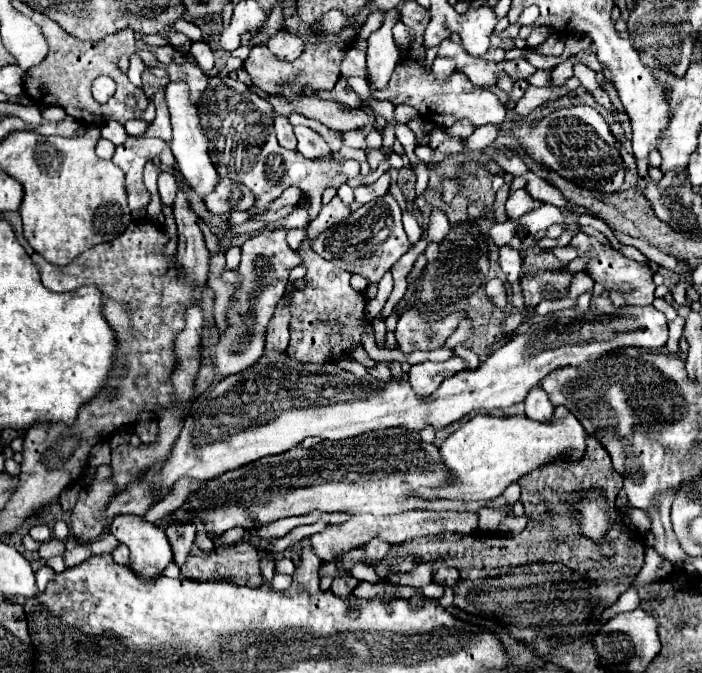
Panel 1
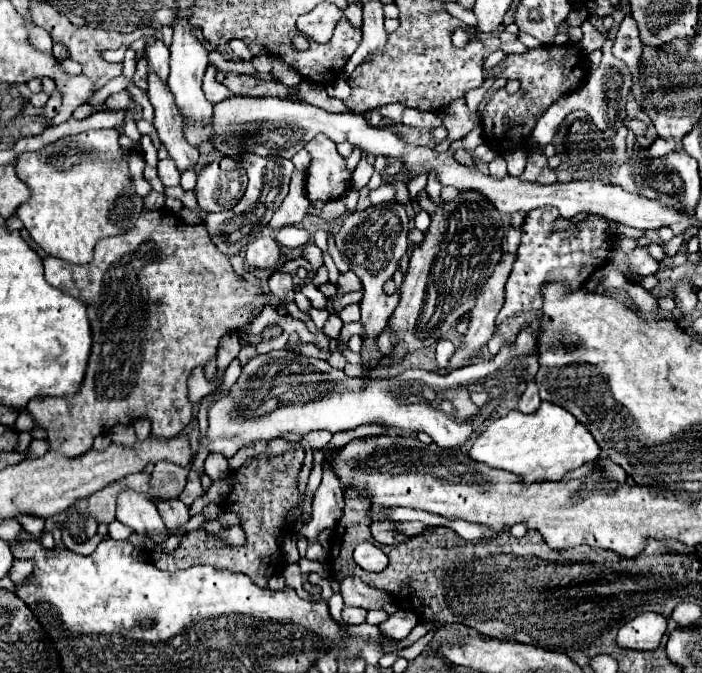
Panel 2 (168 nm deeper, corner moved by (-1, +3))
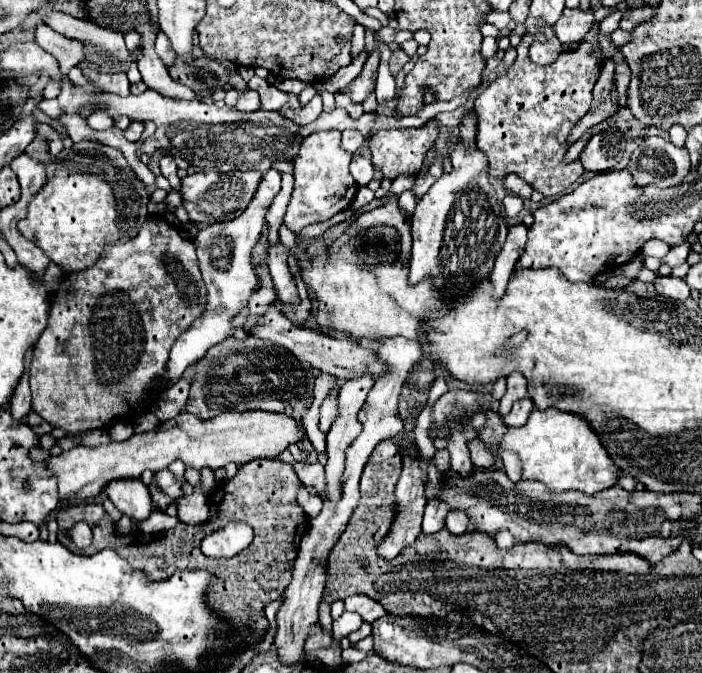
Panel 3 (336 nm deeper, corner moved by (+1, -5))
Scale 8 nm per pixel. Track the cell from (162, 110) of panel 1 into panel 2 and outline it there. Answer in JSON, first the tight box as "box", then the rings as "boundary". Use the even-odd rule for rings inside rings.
{"box":[145,39,169,81],"boundary":[[[161,39],[147,43],[145,57],[147,57],[151,69],[161,77],[161,81],[167,81],[167,77],[169,77],[169,49],[165,47],[165,43]]]}

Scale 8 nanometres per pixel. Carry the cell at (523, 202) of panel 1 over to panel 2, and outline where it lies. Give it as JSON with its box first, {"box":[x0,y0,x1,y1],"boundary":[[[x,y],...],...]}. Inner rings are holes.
{"box":[483,45,589,183],"boundary":[[[549,45],[549,47],[539,47],[539,49],[529,49],[523,55],[509,55],[507,57],[507,67],[501,73],[503,79],[517,79],[521,83],[519,91],[509,95],[505,87],[495,91],[489,101],[485,103],[483,109],[483,135],[485,141],[499,153],[507,153],[511,149],[525,149],[527,151],[527,165],[525,173],[521,179],[525,181],[535,181],[535,183],[555,183],[557,175],[553,169],[547,165],[547,157],[543,155],[543,147],[535,141],[531,141],[531,131],[537,123],[537,119],[559,99],[571,95],[577,91],[577,87],[583,85],[583,81],[589,75],[589,61],[587,55],[579,47],[565,47],[565,45]],[[525,135],[525,141],[521,137]],[[521,141],[521,147],[517,147]]]}

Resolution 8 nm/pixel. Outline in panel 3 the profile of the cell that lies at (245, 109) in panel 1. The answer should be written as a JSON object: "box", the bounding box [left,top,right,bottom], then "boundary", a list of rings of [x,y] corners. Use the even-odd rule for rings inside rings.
{"box":[165,169,281,385],"boundary":[[[269,169],[263,175],[263,179],[259,181],[259,189],[255,191],[255,197],[251,199],[251,203],[239,217],[235,217],[233,221],[227,221],[227,223],[209,225],[195,235],[193,243],[197,247],[199,267],[201,267],[203,281],[209,291],[207,311],[203,313],[203,317],[199,321],[195,321],[191,325],[189,331],[183,333],[183,337],[179,337],[179,341],[175,341],[171,355],[169,355],[167,375],[165,375],[167,385],[173,385],[181,377],[185,367],[199,361],[203,357],[203,353],[207,353],[207,349],[211,349],[211,345],[221,343],[229,335],[234,335],[238,340],[243,340],[247,336],[243,329],[231,327],[231,319],[241,311],[241,307],[247,303],[251,293],[257,289],[257,275],[251,265],[251,249],[255,247],[255,243],[261,237],[261,231],[265,227],[265,215],[267,215],[269,205],[273,203],[275,195],[279,193],[279,189],[281,189],[281,173],[277,169]]]}

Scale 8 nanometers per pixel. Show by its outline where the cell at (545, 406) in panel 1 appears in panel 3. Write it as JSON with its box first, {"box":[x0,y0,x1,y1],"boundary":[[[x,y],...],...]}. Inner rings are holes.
{"box":[505,397,535,427],"boundary":[[[529,397],[519,399],[519,401],[513,405],[511,413],[505,417],[505,425],[507,425],[507,427],[521,427],[521,425],[527,421],[527,417],[529,417],[529,413],[531,413],[533,409],[535,409],[535,405],[533,405],[533,401],[531,401]]]}

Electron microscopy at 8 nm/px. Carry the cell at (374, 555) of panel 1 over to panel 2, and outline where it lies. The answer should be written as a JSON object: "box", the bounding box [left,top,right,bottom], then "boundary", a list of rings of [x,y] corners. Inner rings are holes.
{"box":[371,519,407,545],"boundary":[[[387,519],[385,521],[373,521],[371,523],[371,533],[373,533],[373,539],[381,545],[393,545],[393,543],[397,545],[397,543],[407,539],[407,535],[403,535],[401,531],[397,533],[393,529],[393,523],[387,521]]]}

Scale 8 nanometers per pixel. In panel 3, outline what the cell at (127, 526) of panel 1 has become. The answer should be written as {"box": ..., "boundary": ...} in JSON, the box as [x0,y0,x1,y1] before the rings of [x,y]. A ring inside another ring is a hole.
{"box":[105,479,153,521],"boundary":[[[139,479],[137,481],[111,481],[105,487],[105,493],[123,515],[135,521],[145,521],[153,511],[149,487],[145,487]]]}

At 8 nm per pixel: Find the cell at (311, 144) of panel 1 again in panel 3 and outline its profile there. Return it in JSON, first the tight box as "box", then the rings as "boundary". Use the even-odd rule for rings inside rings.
{"box":[285,131,357,233],"boundary":[[[317,131],[311,133],[295,157],[295,187],[285,213],[285,225],[299,233],[303,227],[313,223],[329,221],[335,213],[347,209],[357,193],[357,183],[349,173],[351,155],[339,145],[339,131]]]}

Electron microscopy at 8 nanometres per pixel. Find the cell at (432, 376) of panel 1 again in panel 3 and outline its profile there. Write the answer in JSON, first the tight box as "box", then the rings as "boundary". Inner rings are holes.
{"box":[491,223,527,301],"boundary":[[[517,223],[509,227],[509,235],[505,239],[505,245],[501,249],[501,253],[495,259],[495,269],[491,273],[491,283],[493,283],[493,297],[495,301],[499,301],[507,289],[509,277],[515,269],[517,259],[521,257],[523,249],[525,249],[525,241],[527,241],[527,227]]]}

